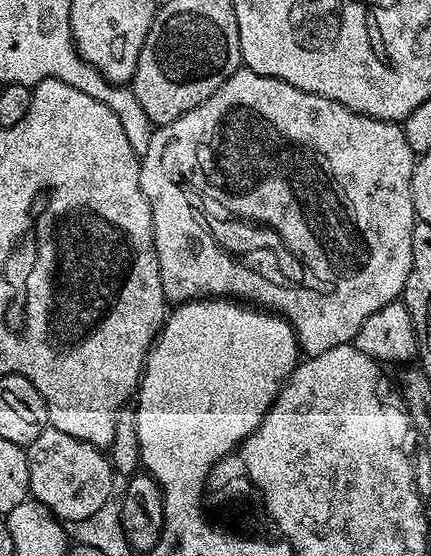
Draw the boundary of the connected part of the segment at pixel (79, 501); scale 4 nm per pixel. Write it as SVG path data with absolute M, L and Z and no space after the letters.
M49 426L38 434L38 438L34 438L32 444L27 445L26 451L30 466L28 491L31 499L50 509L57 520L71 522L90 518L90 514L102 510L102 506L113 499L112 462L90 442L70 438L70 434L62 434L62 430Z

